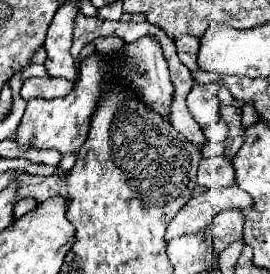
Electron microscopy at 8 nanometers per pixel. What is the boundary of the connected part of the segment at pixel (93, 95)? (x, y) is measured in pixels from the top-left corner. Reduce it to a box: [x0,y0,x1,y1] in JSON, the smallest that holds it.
[16,55,108,155]

